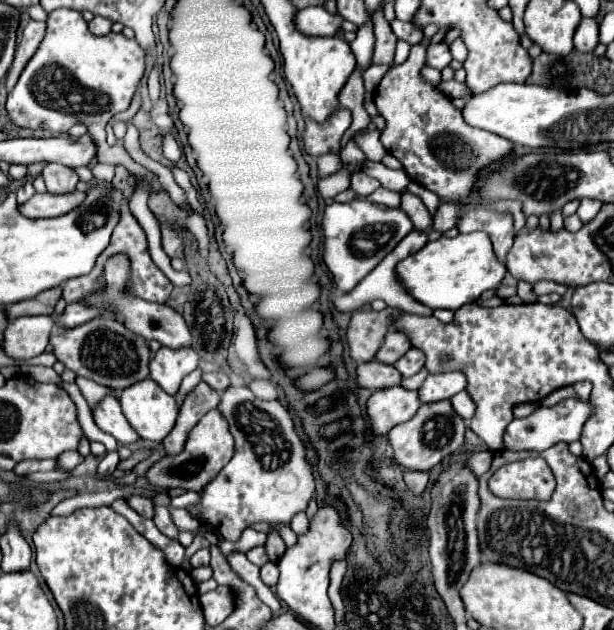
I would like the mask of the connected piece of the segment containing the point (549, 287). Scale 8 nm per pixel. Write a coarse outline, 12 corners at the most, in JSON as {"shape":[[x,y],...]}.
{"shape":[[543,280],[537,283],[537,295],[564,295],[568,287]]}

